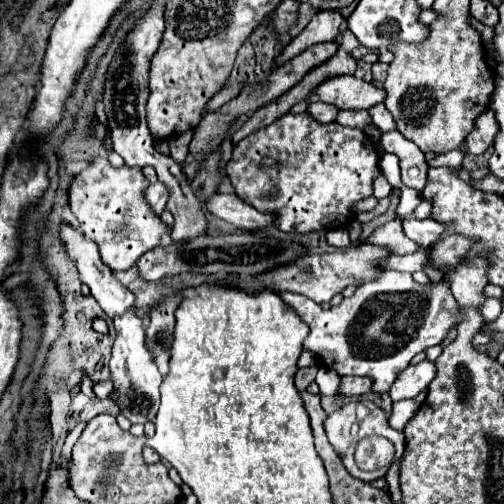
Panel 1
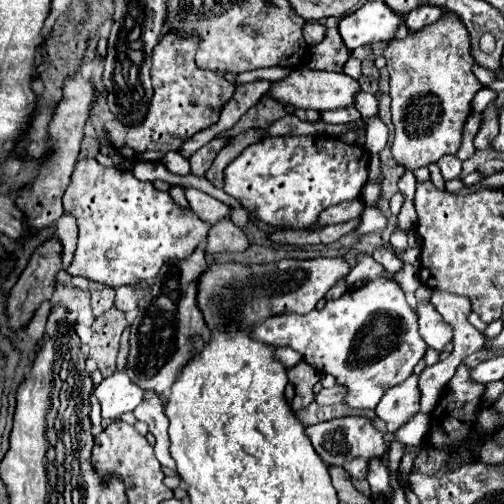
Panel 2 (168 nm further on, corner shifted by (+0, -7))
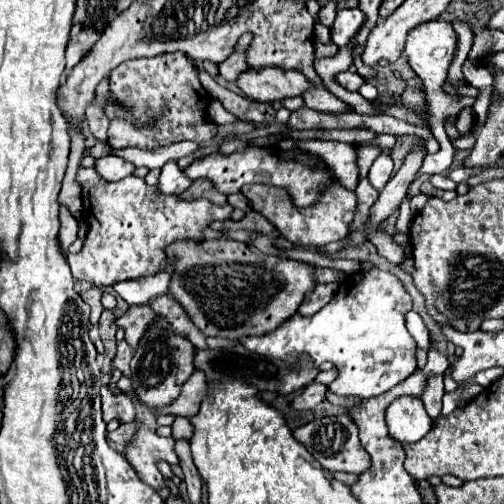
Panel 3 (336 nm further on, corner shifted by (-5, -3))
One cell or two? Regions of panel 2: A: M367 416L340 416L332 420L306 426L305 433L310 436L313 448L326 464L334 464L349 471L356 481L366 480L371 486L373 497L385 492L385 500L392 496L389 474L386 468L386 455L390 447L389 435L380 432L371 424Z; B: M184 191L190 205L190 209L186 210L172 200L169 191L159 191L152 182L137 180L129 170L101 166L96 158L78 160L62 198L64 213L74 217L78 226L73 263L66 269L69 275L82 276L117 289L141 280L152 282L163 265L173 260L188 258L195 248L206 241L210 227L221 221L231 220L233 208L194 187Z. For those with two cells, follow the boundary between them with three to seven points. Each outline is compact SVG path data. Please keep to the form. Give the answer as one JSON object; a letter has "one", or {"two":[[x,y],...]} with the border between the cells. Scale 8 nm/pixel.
{"A":{"two":[[385,459],[374,458],[368,464],[367,478]]},"B":{"two":[[190,208],[200,218],[210,226]]}}

